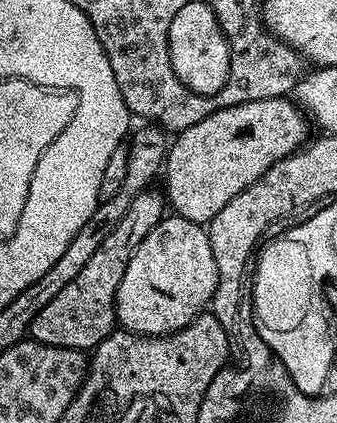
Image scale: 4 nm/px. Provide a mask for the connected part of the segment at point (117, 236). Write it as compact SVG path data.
M151 187L144 190L136 199L132 199L132 207L128 207L128 215L120 219L116 231L100 243L96 255L84 263L84 271L52 299L52 303L44 303L44 308L38 312L36 319L30 325L29 336L40 344L48 344L52 347L74 348L83 351L93 351L98 348L101 341L115 332L116 291L120 279L124 279L124 271L128 267L128 259L144 243L148 231L162 222L162 218L168 209L168 202L157 188Z

